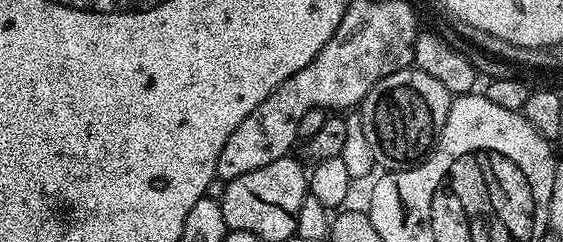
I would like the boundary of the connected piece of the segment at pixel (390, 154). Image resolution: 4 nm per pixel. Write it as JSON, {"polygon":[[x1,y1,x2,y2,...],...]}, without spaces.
{"polygon":[[414,65,377,81,361,104,365,138,369,141,369,149,373,149,376,164,387,171,403,171,420,162,435,146,452,98,441,81]]}

